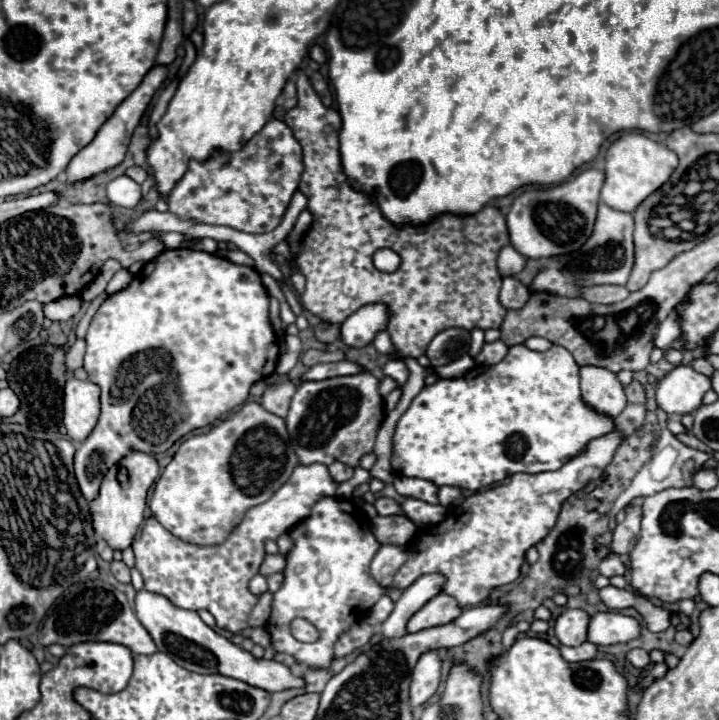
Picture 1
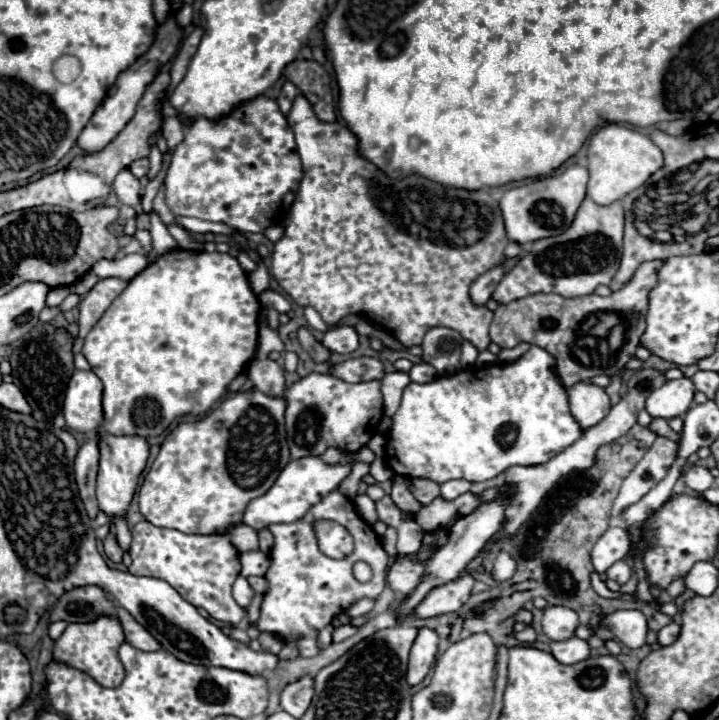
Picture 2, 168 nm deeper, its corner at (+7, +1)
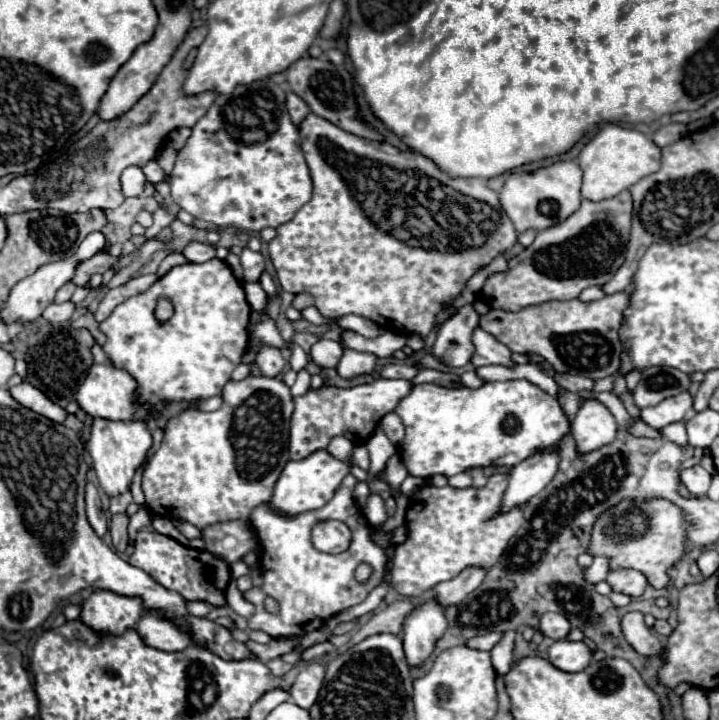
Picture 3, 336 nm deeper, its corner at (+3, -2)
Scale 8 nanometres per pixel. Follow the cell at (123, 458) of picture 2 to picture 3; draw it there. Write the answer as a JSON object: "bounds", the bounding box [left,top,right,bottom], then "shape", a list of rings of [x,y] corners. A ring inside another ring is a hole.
{"bounds":[88,417,152,497],"shape":[[[100,417],[94,419],[88,439],[88,453],[92,457],[98,483],[108,497],[120,495],[130,487],[134,471],[144,463],[150,445],[152,445],[152,435],[144,421],[110,421]]]}

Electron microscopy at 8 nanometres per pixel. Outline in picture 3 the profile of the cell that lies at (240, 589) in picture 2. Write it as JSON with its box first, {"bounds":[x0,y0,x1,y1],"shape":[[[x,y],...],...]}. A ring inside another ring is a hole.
{"bounds":[226,579,254,619],"shape":[[[232,579],[232,581],[228,583],[228,587],[226,587],[226,603],[228,603],[238,615],[242,615],[244,619],[250,619],[250,617],[254,615],[254,605],[250,605],[250,603],[242,597],[242,593],[238,591],[234,579]]]}

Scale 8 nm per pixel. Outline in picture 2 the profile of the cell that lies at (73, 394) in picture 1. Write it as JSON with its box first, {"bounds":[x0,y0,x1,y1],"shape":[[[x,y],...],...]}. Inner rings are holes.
{"bounds":[64,372,102,432],"shape":[[[74,372],[64,398],[64,420],[72,432],[96,432],[102,424],[102,382],[94,372]]]}

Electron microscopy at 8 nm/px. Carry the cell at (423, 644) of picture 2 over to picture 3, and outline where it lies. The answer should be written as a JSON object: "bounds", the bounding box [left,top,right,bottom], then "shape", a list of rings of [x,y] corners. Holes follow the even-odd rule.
{"bounds":[402,599,446,665],"shape":[[[436,599],[422,601],[404,619],[402,643],[408,665],[420,665],[434,651],[436,641],[446,631],[444,607]]]}

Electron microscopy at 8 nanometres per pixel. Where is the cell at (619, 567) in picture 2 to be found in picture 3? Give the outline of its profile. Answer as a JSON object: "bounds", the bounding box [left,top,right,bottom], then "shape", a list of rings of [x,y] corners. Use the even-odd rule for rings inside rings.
{"bounds":[606,569,646,599],"shape":[[[622,569],[618,573],[608,573],[606,583],[612,587],[612,591],[630,595],[632,599],[638,599],[646,589],[646,579],[642,577],[642,573],[634,569]]]}

